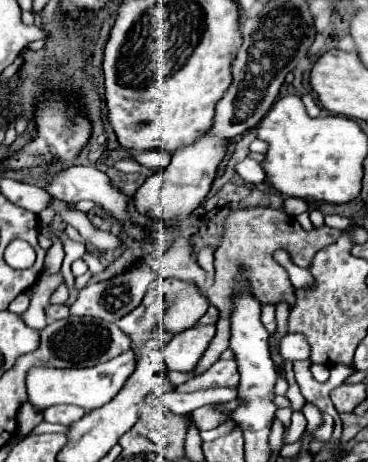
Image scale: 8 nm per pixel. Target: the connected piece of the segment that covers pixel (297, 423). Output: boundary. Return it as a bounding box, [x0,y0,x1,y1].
[286,411,306,445]

